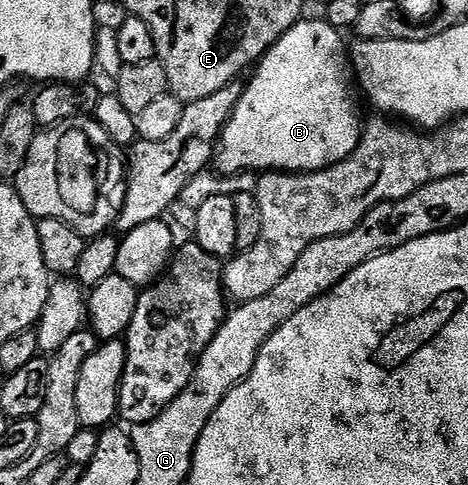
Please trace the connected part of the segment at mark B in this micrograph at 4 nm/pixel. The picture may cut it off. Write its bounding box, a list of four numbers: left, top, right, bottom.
[216,20,364,175]

